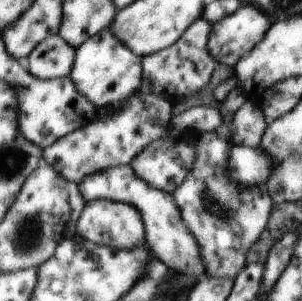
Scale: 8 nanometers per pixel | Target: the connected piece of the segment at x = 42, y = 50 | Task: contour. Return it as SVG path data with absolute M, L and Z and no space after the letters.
M58 34L40 41L27 56L27 71L37 79L57 79L72 72L76 50Z

